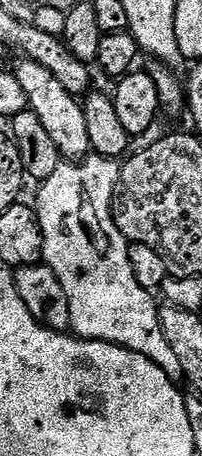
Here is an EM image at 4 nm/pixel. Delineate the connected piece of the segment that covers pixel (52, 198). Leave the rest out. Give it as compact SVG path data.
M96 153L81 160L62 160L52 176L41 179L38 190L38 223L44 236L45 265L60 276L68 292L70 330L77 337L111 342L140 356L148 356L168 377L182 378L180 356L172 353L160 326L155 295L140 288L132 272L130 243L114 223L114 189L118 186L119 163Z

